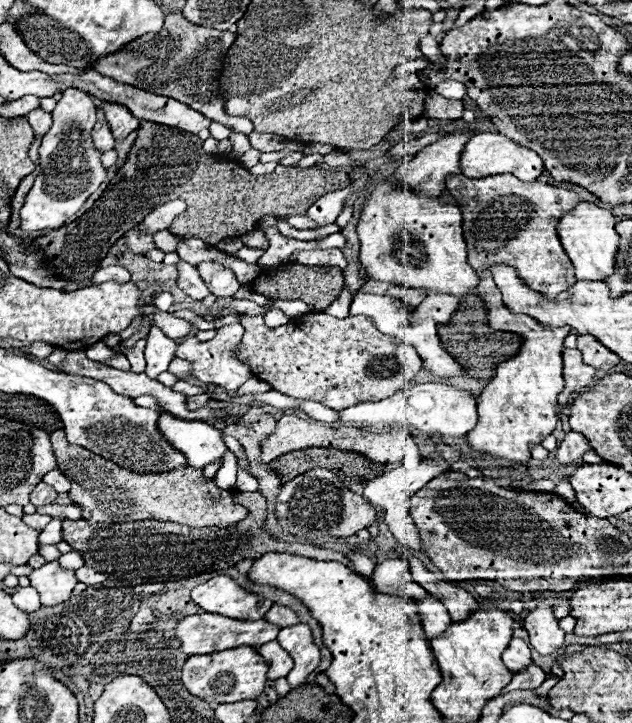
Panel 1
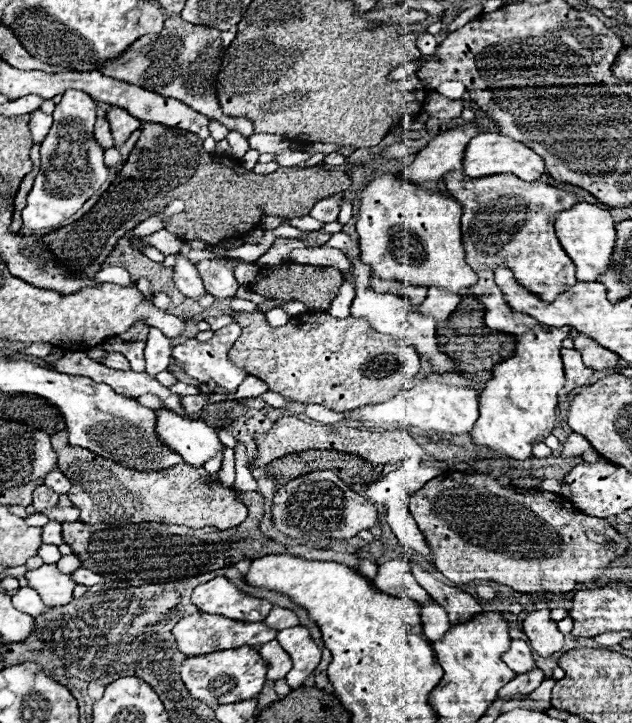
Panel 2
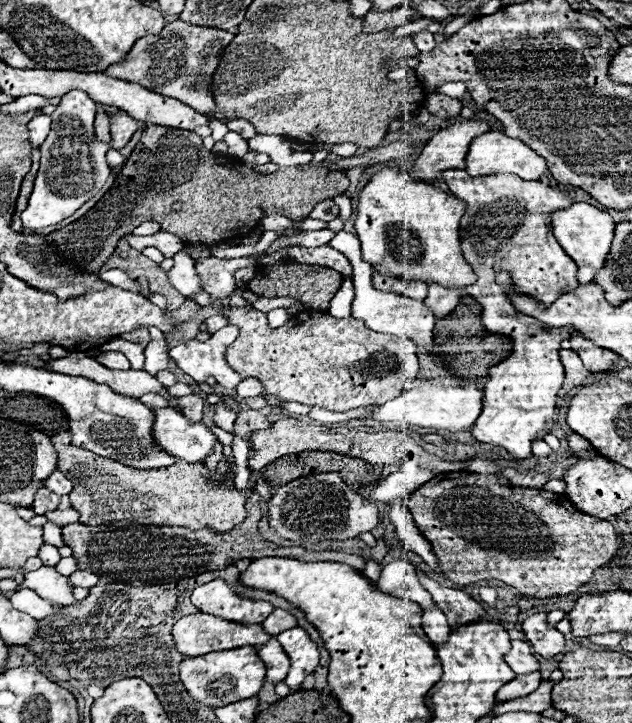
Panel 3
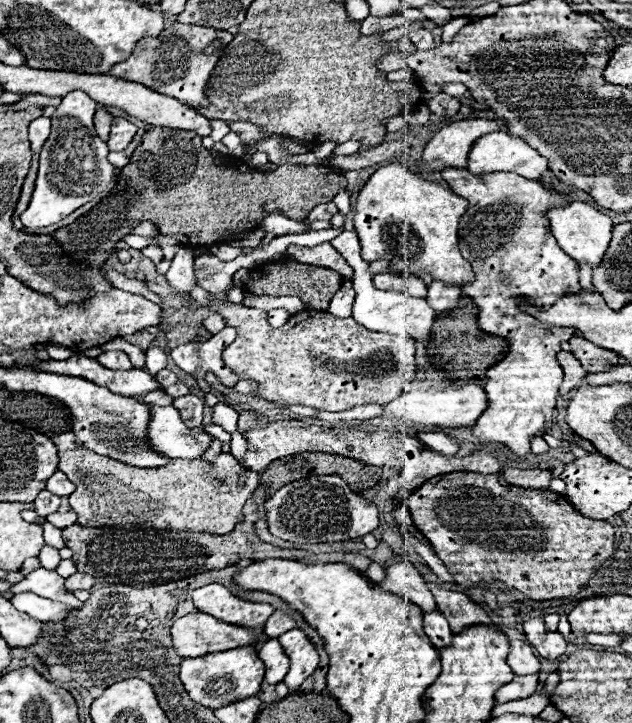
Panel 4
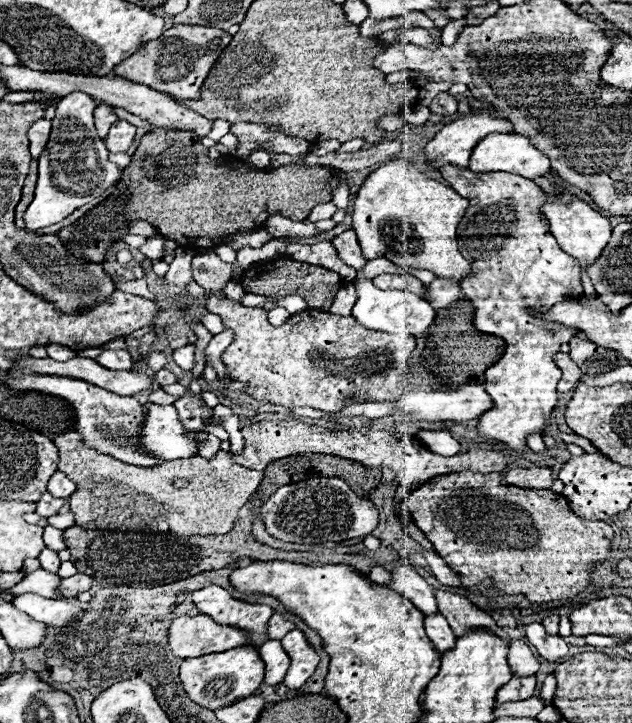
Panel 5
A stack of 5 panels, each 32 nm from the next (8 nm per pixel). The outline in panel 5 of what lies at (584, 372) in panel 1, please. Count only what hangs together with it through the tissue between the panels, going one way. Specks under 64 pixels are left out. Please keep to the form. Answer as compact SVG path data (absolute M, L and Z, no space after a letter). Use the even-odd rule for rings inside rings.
M558 352L554 356L558 368L562 370L562 380L558 384L558 392L572 392L578 384L580 384L580 378L584 376L584 372L578 368L578 364L570 358L570 354L564 354L564 352Z

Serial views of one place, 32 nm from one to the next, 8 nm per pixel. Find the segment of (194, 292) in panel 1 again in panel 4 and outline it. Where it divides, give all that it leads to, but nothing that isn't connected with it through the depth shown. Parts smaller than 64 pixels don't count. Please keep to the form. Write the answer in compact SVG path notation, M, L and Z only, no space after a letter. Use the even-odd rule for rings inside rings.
M180 248L172 260L170 270L166 272L170 286L174 286L180 294L190 294L190 290L198 284L194 276L194 256L192 250Z

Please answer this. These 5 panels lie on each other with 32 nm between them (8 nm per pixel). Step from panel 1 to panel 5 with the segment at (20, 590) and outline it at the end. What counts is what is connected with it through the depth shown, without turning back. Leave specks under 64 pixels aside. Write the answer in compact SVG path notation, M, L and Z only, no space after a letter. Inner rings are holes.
M37 594L14 596L11 603L18 610L30 614L34 620L42 620L50 626L66 626L68 622L72 622L74 618L78 618L82 614L82 608L78 608L78 606L72 606L62 600L40 598Z

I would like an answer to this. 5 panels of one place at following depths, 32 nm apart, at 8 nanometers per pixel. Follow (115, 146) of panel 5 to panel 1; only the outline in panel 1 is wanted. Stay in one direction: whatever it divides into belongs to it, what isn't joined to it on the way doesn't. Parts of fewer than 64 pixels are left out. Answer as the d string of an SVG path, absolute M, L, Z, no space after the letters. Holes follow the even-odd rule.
M98 100L98 108L104 112L104 120L110 124L112 134L116 138L122 138L138 128L138 118L134 118L126 106L116 102L104 102Z

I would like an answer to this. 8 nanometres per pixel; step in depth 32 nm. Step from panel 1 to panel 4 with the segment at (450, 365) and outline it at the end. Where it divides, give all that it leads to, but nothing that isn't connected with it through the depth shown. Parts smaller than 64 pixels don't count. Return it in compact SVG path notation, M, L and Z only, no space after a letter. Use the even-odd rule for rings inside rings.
M342 232L340 236L336 236L332 242L330 242L344 258L346 262L354 268L354 278L352 278L352 284L354 284L354 290L356 290L356 298L354 298L354 308L352 308L352 318L356 322L360 322L362 326L374 330L374 332L386 332L386 334L406 334L410 338L414 338L416 342L424 342L426 346L430 344L430 330L432 330L432 324L436 320L436 314L434 310L426 304L426 300L420 300L420 298L414 298L414 296L408 296L408 294L402 294L402 292L386 292L386 290L376 290L374 284L372 284L372 276L368 272L368 262L364 262L360 258L360 242L358 242L358 236L356 232Z

